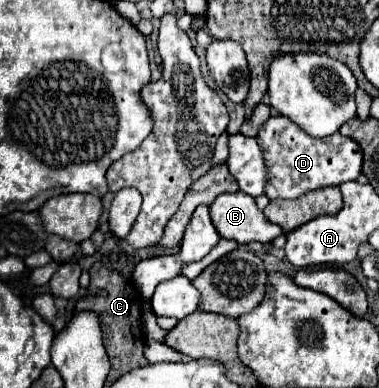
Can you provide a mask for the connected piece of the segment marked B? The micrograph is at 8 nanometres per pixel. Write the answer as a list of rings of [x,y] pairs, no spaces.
[[[242,191],[218,195],[210,205],[210,217],[216,231],[238,245],[246,245],[250,241],[270,243],[282,235],[282,229],[270,223],[256,207],[256,201]]]

